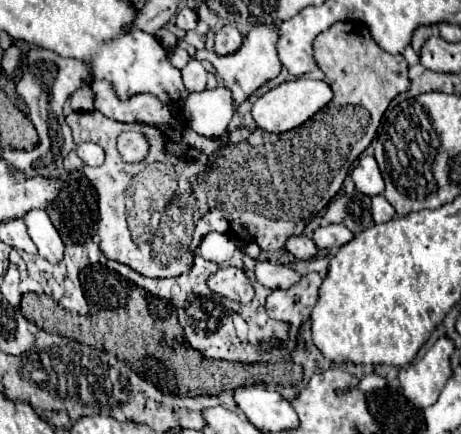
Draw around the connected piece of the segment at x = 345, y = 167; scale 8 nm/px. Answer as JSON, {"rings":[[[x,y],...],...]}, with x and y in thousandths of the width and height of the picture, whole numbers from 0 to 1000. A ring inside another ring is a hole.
{"rings":[[[729,51],[685,88],[681,120],[690,157],[716,184],[725,226],[651,295],[616,309],[568,304],[573,327],[555,336],[538,332],[534,323],[508,323],[503,309],[486,309],[477,318],[443,318],[403,290],[399,332],[408,332],[421,350],[421,373],[403,373],[356,355],[356,318],[330,290],[265,286],[221,267],[213,253],[156,258],[143,267],[165,332],[208,327],[230,350],[230,369],[213,387],[191,387],[165,350],[152,350],[139,364],[139,392],[178,396],[213,442],[213,544],[221,585],[239,599],[282,613],[299,631],[330,641],[373,641],[412,622],[425,567],[451,535],[503,535],[508,548],[542,548],[555,562],[607,562],[612,571],[629,544],[655,539],[664,512],[677,502],[677,488],[690,493],[742,433],[742,419],[768,369],[807,327],[846,230],[889,203],[876,129],[850,129],[837,115],[824,115],[824,106],[816,106],[811,88],[803,83],[798,60],[785,51]],[[278,300],[312,309],[325,332],[325,355],[308,373],[278,378],[252,346],[256,309]],[[343,369],[373,373],[386,401],[386,438],[373,465],[360,475],[360,488],[351,493],[330,553],[295,562],[282,548],[273,516],[269,438],[286,406]],[[425,419],[434,419],[434,429],[425,429]],[[395,447],[399,456],[390,456]]]}

